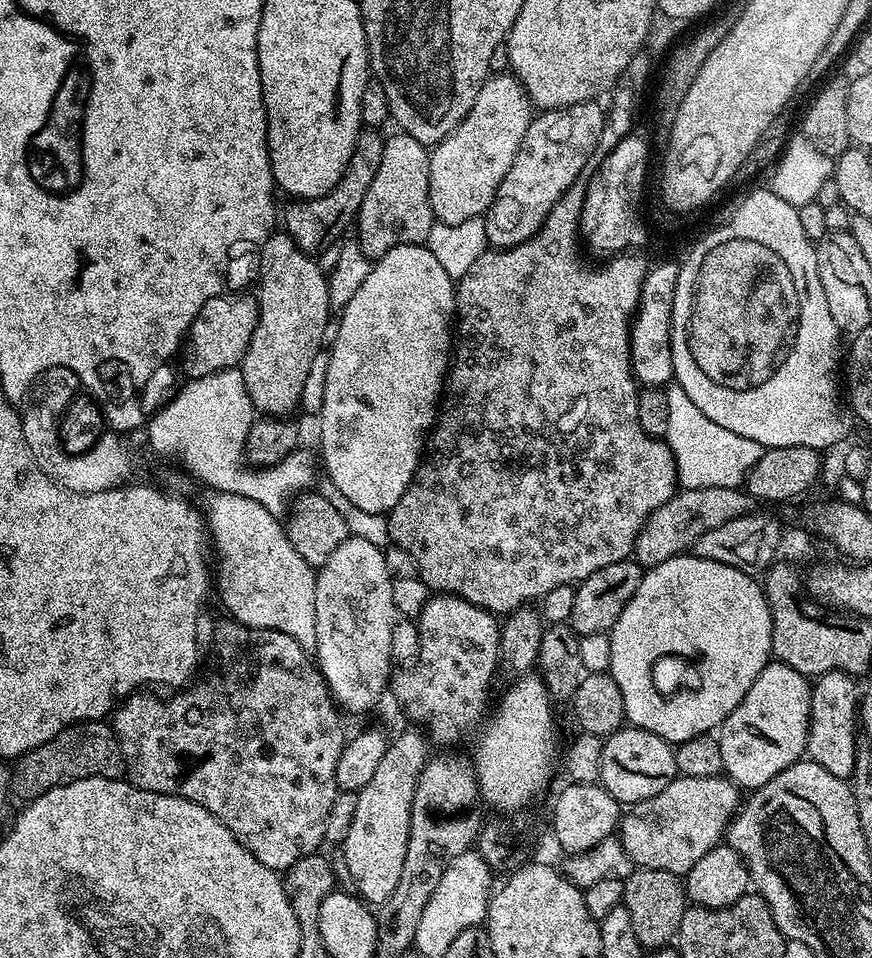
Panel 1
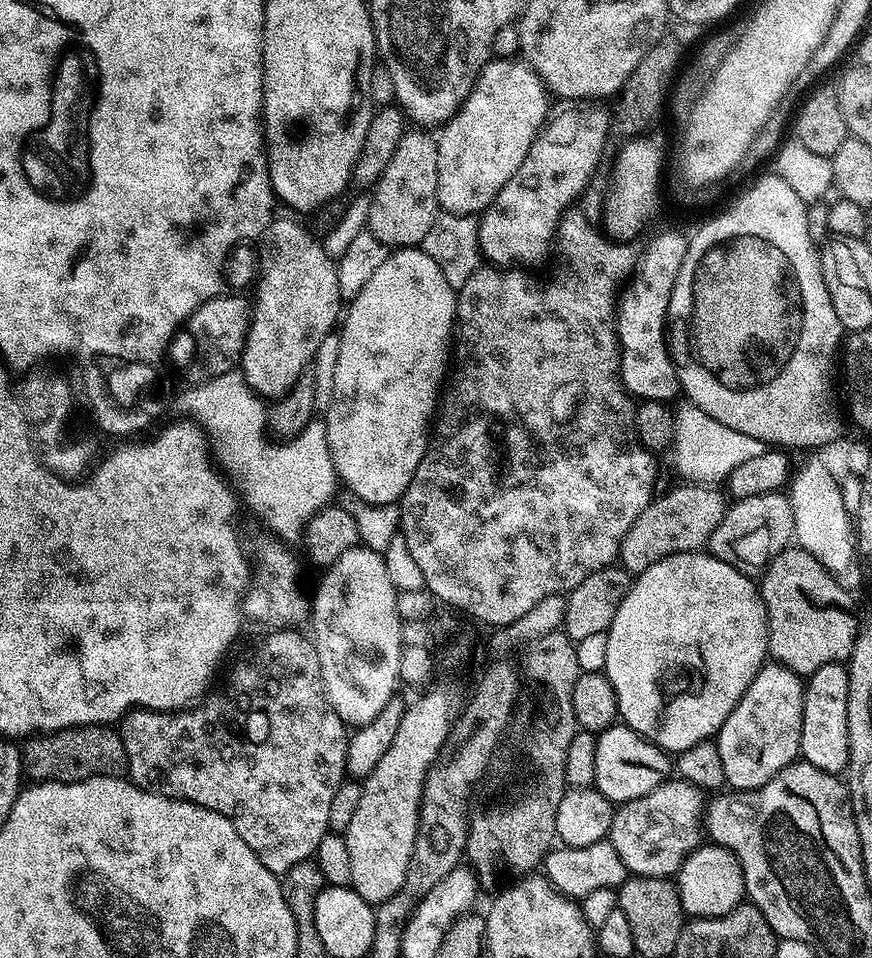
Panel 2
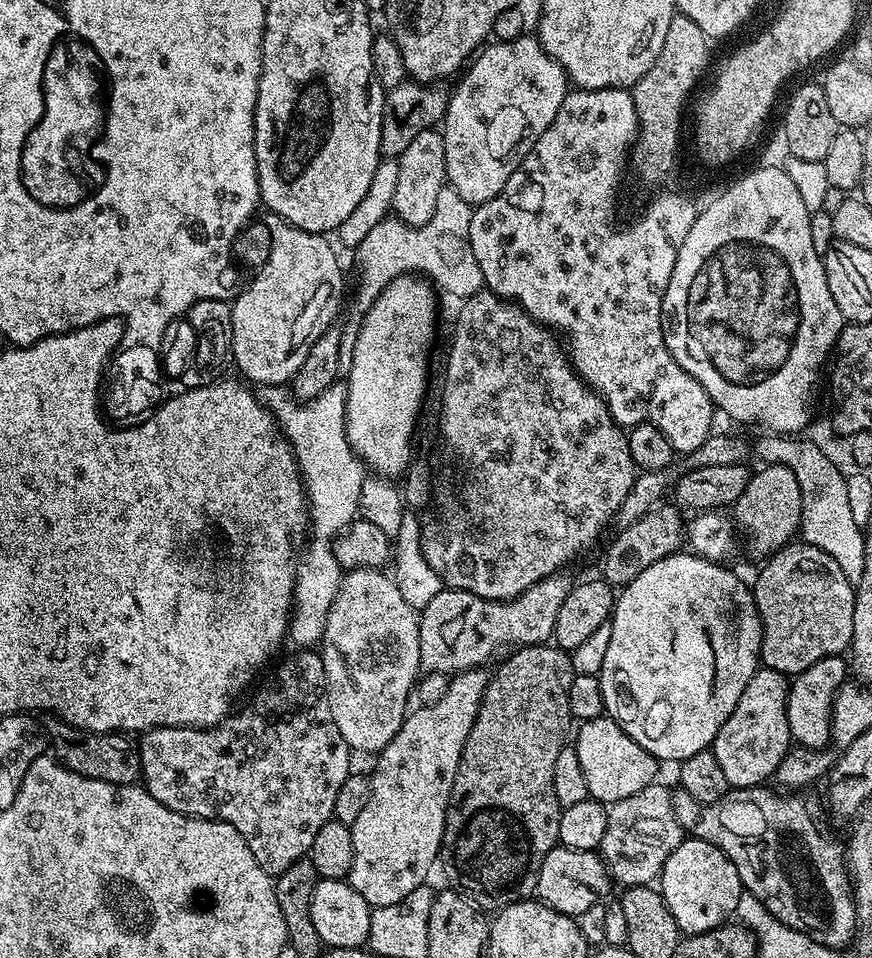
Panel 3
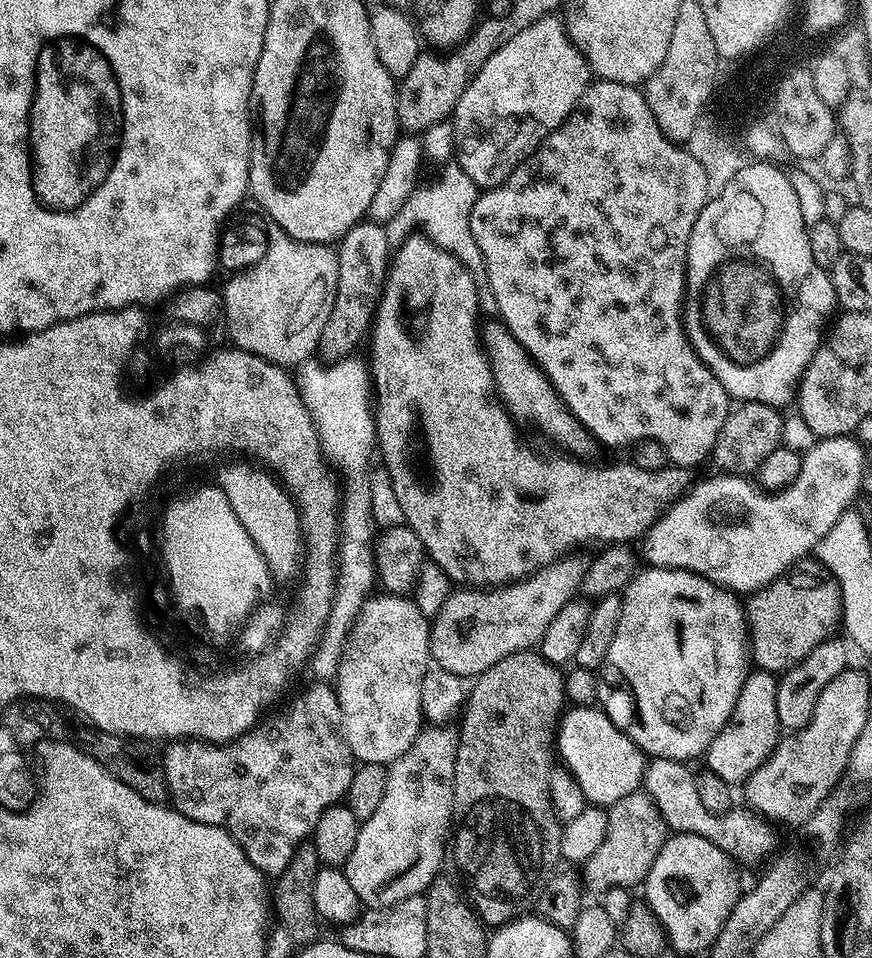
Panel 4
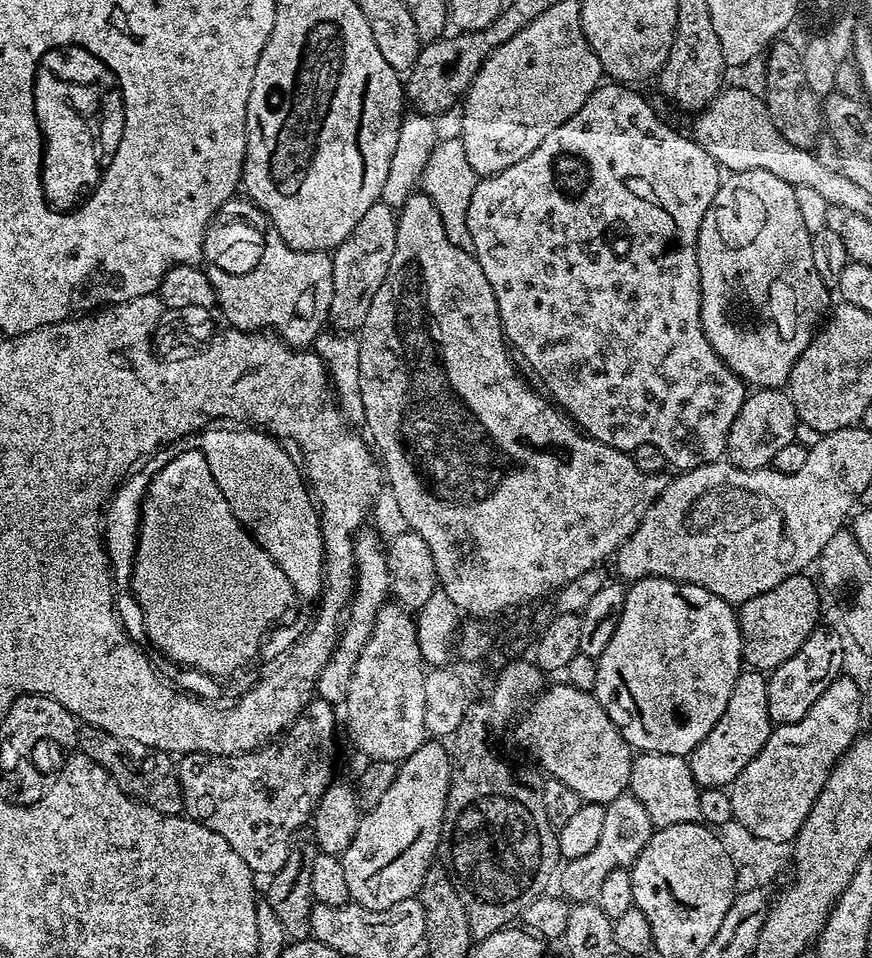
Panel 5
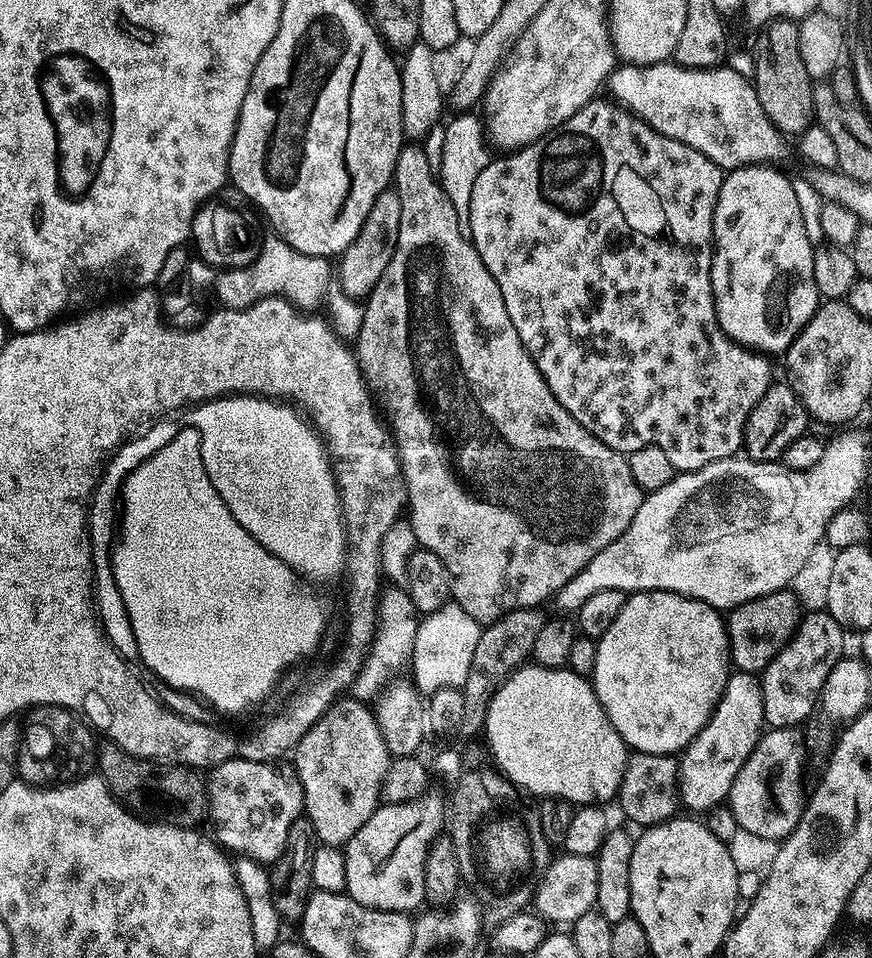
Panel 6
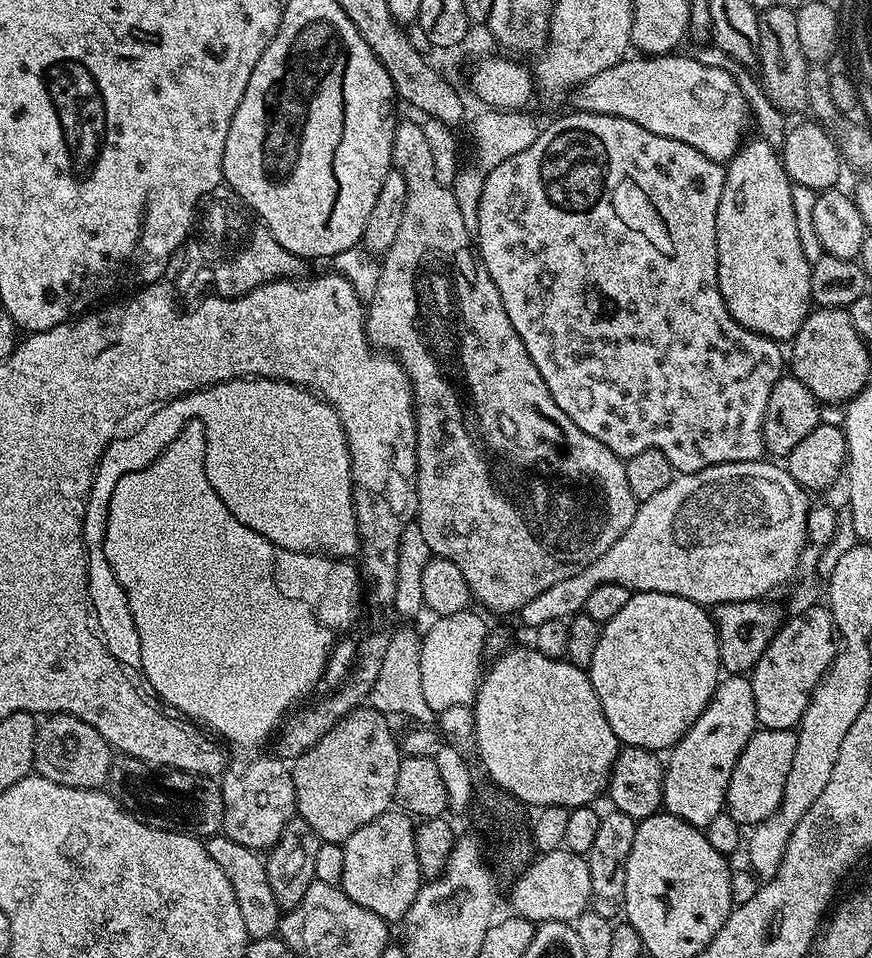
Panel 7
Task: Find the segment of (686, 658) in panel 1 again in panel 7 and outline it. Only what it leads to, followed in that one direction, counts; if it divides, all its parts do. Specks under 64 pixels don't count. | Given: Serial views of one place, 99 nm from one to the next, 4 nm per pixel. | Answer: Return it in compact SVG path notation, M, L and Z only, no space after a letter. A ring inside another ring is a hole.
M638 592L600 629L598 651L590 669L592 685L602 702L606 722L621 745L653 750L671 749L706 710L722 679L716 626L709 609L681 596L661 592Z

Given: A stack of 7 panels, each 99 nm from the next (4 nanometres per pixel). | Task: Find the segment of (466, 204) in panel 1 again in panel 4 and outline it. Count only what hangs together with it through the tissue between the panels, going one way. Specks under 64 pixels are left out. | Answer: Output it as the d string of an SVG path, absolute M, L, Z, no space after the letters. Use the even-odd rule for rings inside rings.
M553 14L534 22L534 26L526 26L526 30L514 34L506 46L498 46L498 50L486 58L482 70L473 74L462 98L458 98L458 106L450 117L454 163L466 172L477 189L497 188L555 128L562 126L589 83L589 66L568 39L559 15Z

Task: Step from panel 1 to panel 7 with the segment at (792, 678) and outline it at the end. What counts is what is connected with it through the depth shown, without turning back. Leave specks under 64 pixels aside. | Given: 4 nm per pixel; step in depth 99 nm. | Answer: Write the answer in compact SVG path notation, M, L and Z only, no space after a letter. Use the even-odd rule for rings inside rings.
M728 674L717 684L706 710L698 714L698 718L690 726L690 730L681 740L673 744L666 756L664 764L664 799L663 807L671 816L682 818L688 824L703 829L718 813L725 811L728 798L730 774L742 754L746 750L746 742L758 731L756 711L754 710L754 690L751 679L744 674Z

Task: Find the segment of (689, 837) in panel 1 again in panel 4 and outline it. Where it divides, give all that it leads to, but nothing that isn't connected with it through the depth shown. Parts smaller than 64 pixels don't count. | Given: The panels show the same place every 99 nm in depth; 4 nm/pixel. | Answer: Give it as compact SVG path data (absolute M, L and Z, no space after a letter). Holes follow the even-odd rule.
M643 790L626 794L626 798L614 802L607 809L607 813L606 838L602 838L602 846L598 846L597 852L590 854L590 858L585 860L582 865L582 884L589 893L592 891L603 894L610 891L611 888L632 890L635 889L635 884L636 887L643 885L654 858L658 858L665 840L670 835L670 829L666 826L662 814L658 814L658 806L654 806L654 802L649 798L647 792Z

